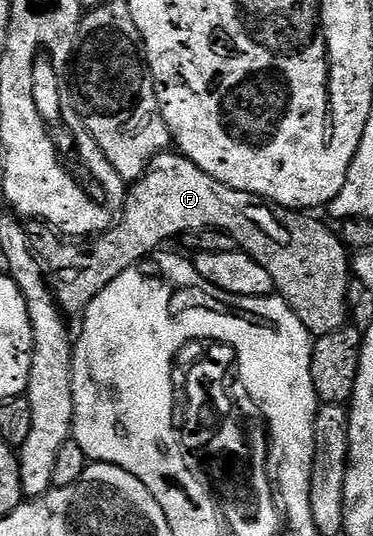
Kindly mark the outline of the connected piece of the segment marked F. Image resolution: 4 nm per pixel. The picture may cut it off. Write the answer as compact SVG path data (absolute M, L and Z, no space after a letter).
M167 152L156 155L150 161L150 167L144 172L142 179L127 189L126 201L122 204L122 213L118 215L118 221L109 230L97 235L93 241L86 244L91 246L71 244L54 227L37 220L27 221L25 228L30 241L30 250L44 267L45 273L53 279L54 299L67 315L81 315L85 312L92 304L92 300L96 300L96 296L100 296L100 292L104 292L104 288L108 288L108 284L112 284L112 280L116 280L120 272L128 272L130 266L137 266L143 260L149 259L155 251L162 248L157 246L164 245L169 238L174 238L177 234L185 236L199 230L219 230L232 236L238 249L252 256L256 264L261 264L267 270L268 276L272 276L277 297L283 298L288 308L292 308L292 312L300 316L300 324L304 324L304 328L311 336L317 336L336 332L347 325L346 301L348 284L352 277L352 258L335 231L333 234L324 223L310 217L314 216L285 206L275 206L265 198L257 198L254 194L228 188L228 184L212 180L212 176L204 172L204 168L196 168L196 164L192 164L192 160L188 160L183 154Z

